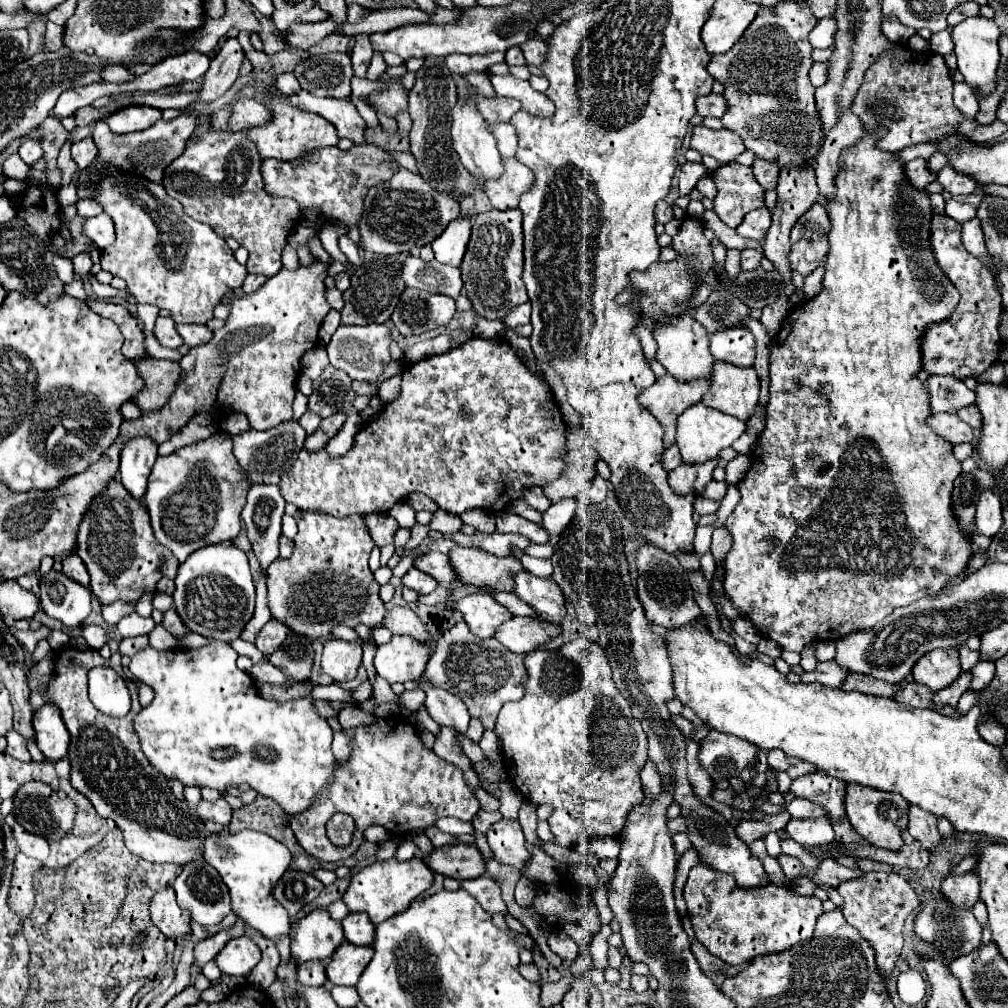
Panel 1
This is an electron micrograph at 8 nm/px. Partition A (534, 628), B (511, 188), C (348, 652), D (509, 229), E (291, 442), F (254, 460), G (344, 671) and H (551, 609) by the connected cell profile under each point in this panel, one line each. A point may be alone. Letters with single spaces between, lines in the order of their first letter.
A
B
C G
D
E F
H

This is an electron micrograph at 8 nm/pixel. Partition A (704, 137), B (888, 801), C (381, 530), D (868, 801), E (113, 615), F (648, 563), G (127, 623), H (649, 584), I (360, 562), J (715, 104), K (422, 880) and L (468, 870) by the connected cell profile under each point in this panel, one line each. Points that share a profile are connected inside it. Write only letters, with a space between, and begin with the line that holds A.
A
B D
C
E
F H
G
I
J
K
L

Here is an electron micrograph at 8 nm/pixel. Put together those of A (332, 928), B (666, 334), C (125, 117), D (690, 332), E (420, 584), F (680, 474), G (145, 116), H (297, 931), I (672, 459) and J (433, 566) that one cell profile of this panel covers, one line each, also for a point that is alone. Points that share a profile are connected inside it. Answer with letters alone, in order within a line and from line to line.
A H
B D
C G
E
F
I
J

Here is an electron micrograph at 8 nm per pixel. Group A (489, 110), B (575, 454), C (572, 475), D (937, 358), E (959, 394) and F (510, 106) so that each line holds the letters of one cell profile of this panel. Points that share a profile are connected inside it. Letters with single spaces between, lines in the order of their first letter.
A F
B C
D
E

